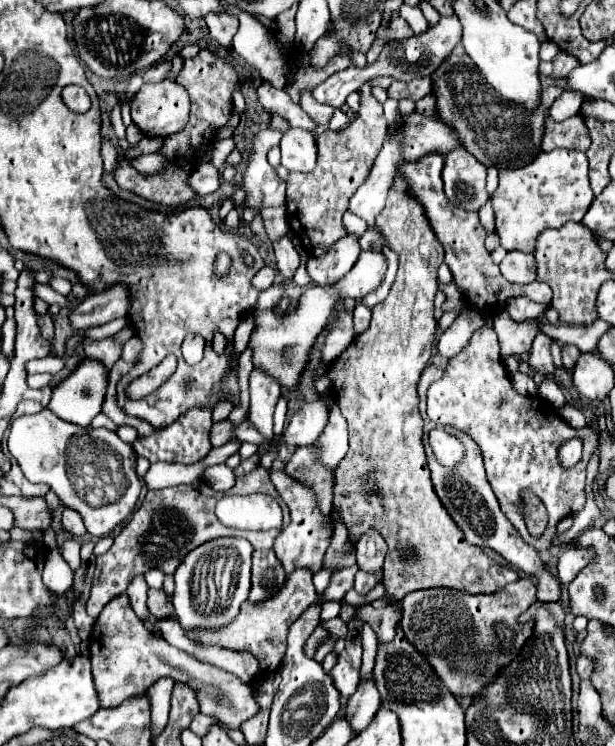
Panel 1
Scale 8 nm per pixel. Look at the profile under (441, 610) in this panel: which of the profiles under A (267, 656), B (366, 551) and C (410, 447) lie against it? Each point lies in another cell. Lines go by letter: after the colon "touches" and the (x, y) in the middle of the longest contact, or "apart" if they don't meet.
A: apart
B: apart
C: touches (460, 590)

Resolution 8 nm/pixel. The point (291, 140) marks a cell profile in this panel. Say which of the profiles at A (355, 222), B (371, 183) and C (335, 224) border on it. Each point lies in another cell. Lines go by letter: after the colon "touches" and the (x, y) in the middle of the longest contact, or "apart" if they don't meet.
A: apart
B: apart
C: touches (315, 161)

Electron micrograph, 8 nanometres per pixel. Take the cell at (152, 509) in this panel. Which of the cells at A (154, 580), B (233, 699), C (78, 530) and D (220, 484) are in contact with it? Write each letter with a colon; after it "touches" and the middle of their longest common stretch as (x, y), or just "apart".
A: touches (156, 567)
B: touches (108, 602)
C: apart
D: touches (211, 487)

